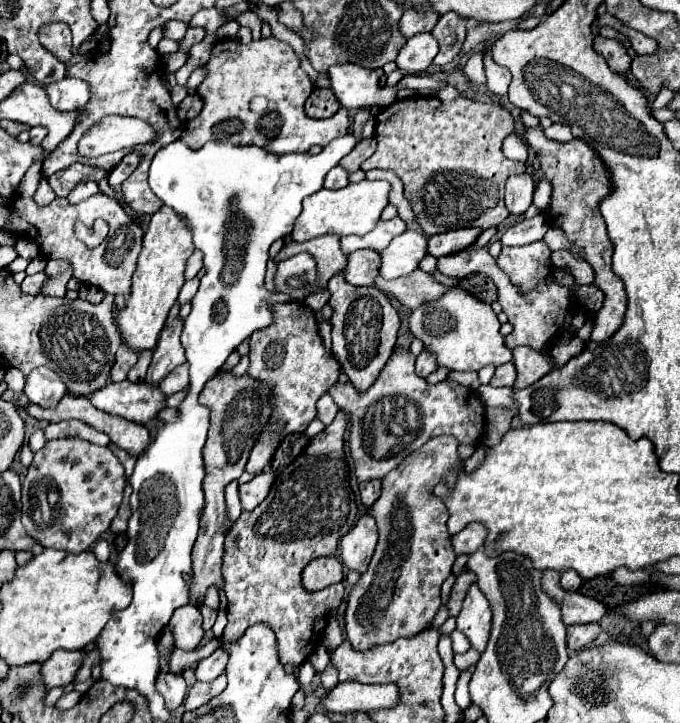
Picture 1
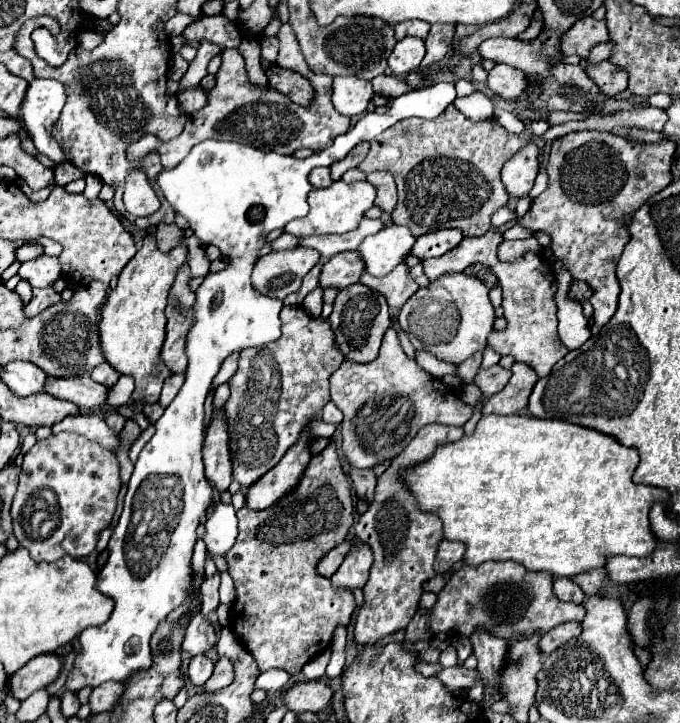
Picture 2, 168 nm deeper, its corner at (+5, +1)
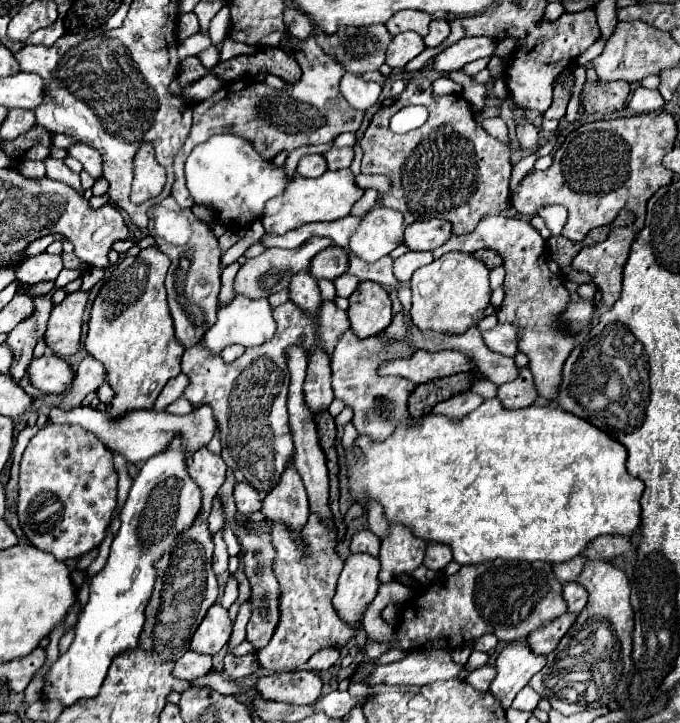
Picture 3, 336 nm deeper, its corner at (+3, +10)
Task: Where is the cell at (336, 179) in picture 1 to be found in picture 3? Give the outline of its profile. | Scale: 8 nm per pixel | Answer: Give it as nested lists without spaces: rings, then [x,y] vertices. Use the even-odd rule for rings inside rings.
[[[320,154],[304,156],[304,158],[298,162],[298,168],[296,168],[296,172],[298,172],[300,176],[304,176],[304,178],[318,178],[318,176],[322,176],[326,170],[328,170],[326,158],[320,156]]]

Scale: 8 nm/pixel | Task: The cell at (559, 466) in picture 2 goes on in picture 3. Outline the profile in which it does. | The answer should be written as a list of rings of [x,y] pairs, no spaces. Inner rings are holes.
[[[498,398],[492,400],[484,400],[474,412],[470,412],[470,416],[464,416],[456,422],[446,420],[444,416],[436,416],[436,414],[428,414],[422,420],[410,420],[404,426],[398,426],[396,432],[384,440],[384,442],[372,442],[370,438],[358,436],[356,444],[362,450],[362,456],[350,454],[346,452],[346,464],[348,464],[348,472],[350,472],[350,492],[354,496],[354,500],[358,502],[368,502],[368,500],[380,500],[380,504],[384,506],[384,514],[390,522],[402,522],[406,526],[410,526],[414,530],[414,534],[418,534],[420,538],[426,538],[428,542],[442,542],[448,544],[454,552],[454,560],[458,560],[458,564],[480,564],[480,562],[488,562],[488,560],[526,560],[526,562],[550,562],[550,564],[558,564],[558,562],[568,562],[574,556],[582,554],[588,544],[604,534],[620,534],[620,536],[632,536],[638,528],[640,528],[640,496],[644,492],[644,482],[630,476],[626,472],[626,458],[628,452],[626,448],[610,438],[606,432],[598,430],[596,426],[588,424],[586,420],[564,412],[558,406],[526,406],[522,410],[506,410]]]

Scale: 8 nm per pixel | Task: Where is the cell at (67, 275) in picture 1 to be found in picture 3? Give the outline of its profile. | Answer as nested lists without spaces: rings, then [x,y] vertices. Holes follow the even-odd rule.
[[[42,294],[34,298],[34,312],[24,318],[10,334],[6,344],[12,348],[14,352],[14,368],[10,372],[10,376],[20,382],[20,378],[24,376],[30,360],[32,360],[32,350],[36,346],[36,342],[42,338],[44,330],[46,330],[46,322],[50,316],[50,308],[52,308],[52,298],[50,294]]]

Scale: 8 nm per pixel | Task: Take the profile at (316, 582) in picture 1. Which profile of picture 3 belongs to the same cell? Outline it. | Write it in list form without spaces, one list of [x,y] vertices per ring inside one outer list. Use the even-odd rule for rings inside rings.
[[[358,530],[354,532],[350,540],[350,552],[368,552],[372,556],[378,556],[380,550],[380,538],[372,534],[370,530]]]

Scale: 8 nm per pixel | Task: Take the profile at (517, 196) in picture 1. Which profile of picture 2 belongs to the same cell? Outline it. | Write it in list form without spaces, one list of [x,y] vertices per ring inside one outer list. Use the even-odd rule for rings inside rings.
[[[530,139],[528,145],[524,145],[524,149],[520,149],[504,163],[502,183],[506,185],[506,191],[510,195],[514,197],[528,195],[538,173],[538,153],[540,153],[538,145]]]

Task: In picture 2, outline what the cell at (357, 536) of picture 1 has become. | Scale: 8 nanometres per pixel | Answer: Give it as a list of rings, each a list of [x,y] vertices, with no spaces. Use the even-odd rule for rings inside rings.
[[[358,541],[356,549],[344,559],[344,563],[338,567],[338,571],[332,575],[332,585],[336,589],[362,589],[368,581],[368,573],[372,567],[372,551],[366,543]]]

